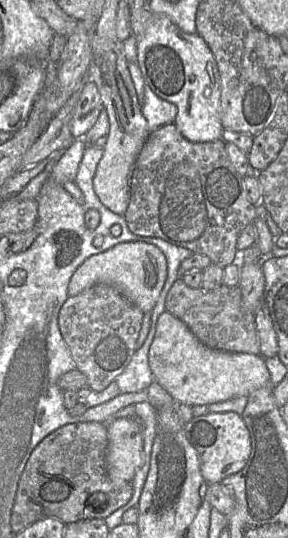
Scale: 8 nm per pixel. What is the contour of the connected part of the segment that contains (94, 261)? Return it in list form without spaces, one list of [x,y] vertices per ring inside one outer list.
[[[144,242],[120,243],[111,249],[87,258],[73,273],[68,297],[77,296],[97,283],[116,287],[144,313],[152,312],[167,278],[167,261],[163,252]]]

